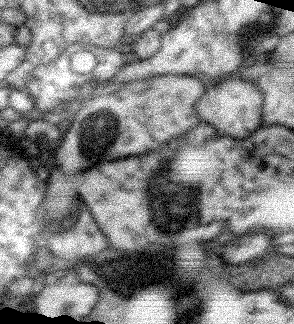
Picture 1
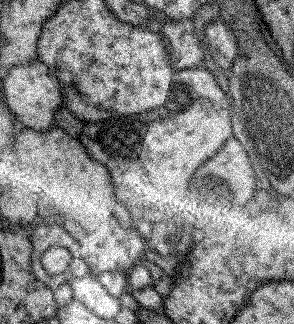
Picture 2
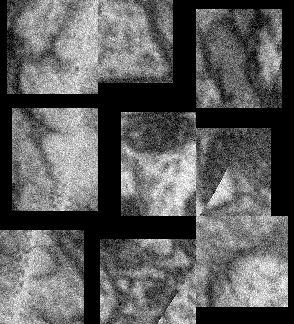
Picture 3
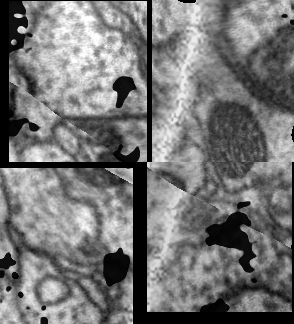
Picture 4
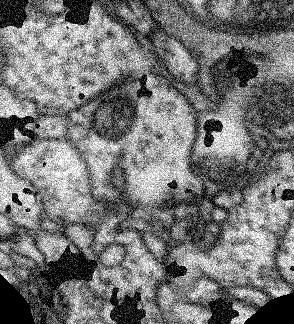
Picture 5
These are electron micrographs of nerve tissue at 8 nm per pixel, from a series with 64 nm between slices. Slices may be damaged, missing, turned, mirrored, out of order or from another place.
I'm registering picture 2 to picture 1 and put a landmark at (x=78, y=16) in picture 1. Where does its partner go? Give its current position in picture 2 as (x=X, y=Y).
(x=7, y=281)

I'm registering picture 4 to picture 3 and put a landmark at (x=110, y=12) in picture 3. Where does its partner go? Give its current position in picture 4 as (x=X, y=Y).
(x=108, y=53)

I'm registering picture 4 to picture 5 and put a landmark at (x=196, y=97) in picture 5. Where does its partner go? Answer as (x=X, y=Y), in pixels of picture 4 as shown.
(x=192, y=126)

